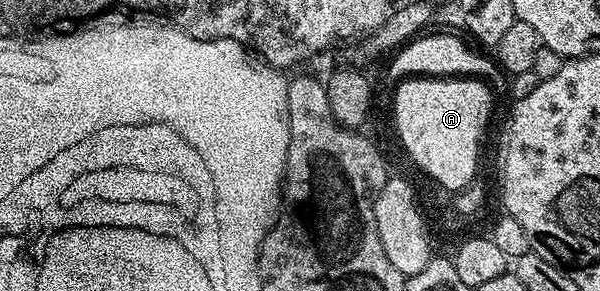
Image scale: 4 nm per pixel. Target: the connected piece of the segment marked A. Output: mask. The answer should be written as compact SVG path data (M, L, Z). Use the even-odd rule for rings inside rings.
M441 79L438 83L411 83L396 98L396 127L402 128L404 144L410 145L412 159L425 167L428 175L442 177L445 185L469 183L478 173L478 144L490 121L489 84L478 79Z

